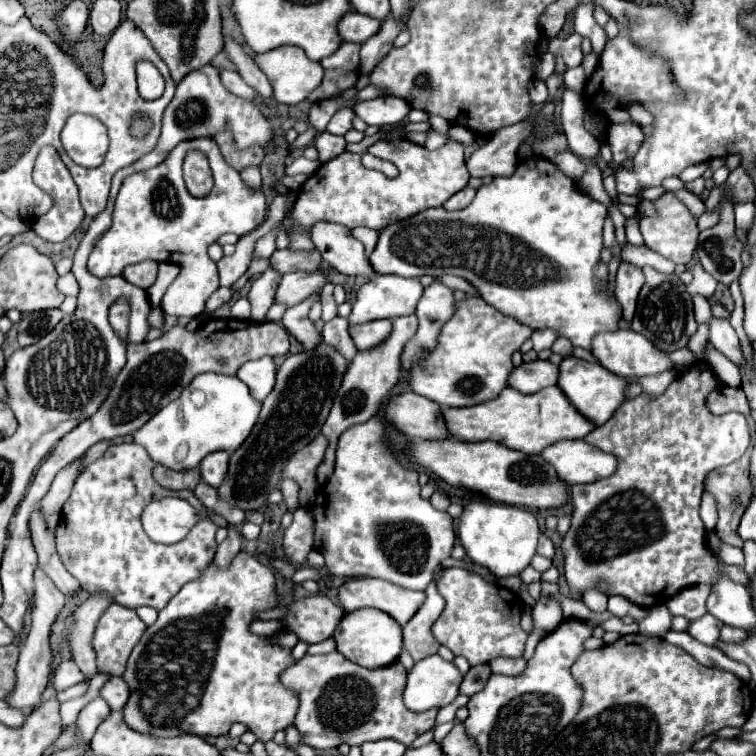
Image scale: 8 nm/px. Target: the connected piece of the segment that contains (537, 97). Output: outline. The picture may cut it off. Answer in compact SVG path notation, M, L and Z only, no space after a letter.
M534 79L534 81L528 85L528 91L530 91L530 99L532 99L534 105L546 103L546 99L548 99L548 89L546 89L546 83L544 83L544 81Z

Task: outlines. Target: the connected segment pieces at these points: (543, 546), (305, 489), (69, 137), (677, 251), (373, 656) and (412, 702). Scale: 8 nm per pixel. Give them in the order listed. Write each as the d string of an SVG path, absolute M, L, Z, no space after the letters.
M540 535L538 555L544 555L544 557L548 557L548 559L554 559L554 545L552 545L552 541L550 541L548 535Z
M318 435L312 443L302 447L300 451L296 451L296 455L292 455L288 459L288 463L284 463L282 479L292 479L292 481L298 483L298 487L300 487L300 503L304 507L310 505L314 495L316 495L316 489L318 489L316 467L324 459L326 445L328 445L326 437Z
M72 115L62 129L62 145L74 163L98 167L109 146L106 127L90 115Z
M666 191L658 201L654 201L656 205L656 217L652 219L642 219L642 237L644 237L644 243L660 253L662 257L674 261L674 263L690 263L692 255L694 255L694 249L698 245L698 225L696 225L696 217L688 211L688 207L672 193L672 191Z
M356 609L346 613L332 637L336 641L336 651L340 651L346 659L352 659L352 663L360 663L368 669L394 663L402 649L402 627L388 613L378 609Z
M430 655L416 661L408 671L404 705L412 711L444 707L458 695L460 681L462 675L450 661L444 661L440 655Z

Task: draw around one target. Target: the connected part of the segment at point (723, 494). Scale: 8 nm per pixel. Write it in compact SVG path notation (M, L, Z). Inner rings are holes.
M746 453L744 457L740 457L738 461L726 467L718 467L708 473L708 491L714 493L718 499L720 517L718 517L716 533L724 543L736 547L744 545L736 529L744 509L754 497L750 475L748 475L748 461L750 461L750 453Z

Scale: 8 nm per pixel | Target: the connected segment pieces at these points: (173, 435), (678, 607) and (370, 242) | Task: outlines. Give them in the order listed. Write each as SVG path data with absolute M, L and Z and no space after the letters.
M220 373L198 375L182 395L162 407L138 431L132 433L136 445L142 445L154 463L172 471L188 471L214 451L236 451L250 435L260 413L260 403L252 399L248 387L238 377Z
M704 585L686 587L684 591L680 591L680 595L674 595L668 601L668 609L672 611L672 615L682 615L688 617L690 621L696 621L708 613L706 611L708 595L710 595L710 587Z
M356 227L356 229L352 229L352 237L356 237L364 245L364 253L366 255L372 253L372 249L374 249L374 245L378 241L378 233L372 231L372 229L368 229L368 227Z

